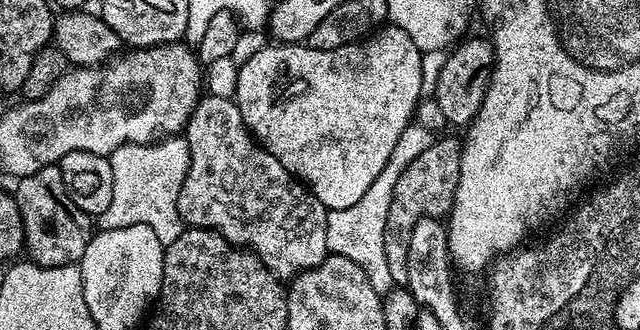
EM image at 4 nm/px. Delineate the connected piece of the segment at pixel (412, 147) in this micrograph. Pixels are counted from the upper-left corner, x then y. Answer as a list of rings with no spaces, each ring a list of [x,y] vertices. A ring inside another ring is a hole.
[[[417,123],[408,125],[406,131],[398,135],[398,143],[394,143],[394,151],[390,151],[386,167],[382,167],[378,179],[370,183],[366,195],[362,195],[362,199],[358,199],[358,203],[351,207],[328,210],[326,247],[329,254],[337,253],[353,263],[358,263],[370,287],[374,287],[374,291],[382,295],[388,294],[394,288],[390,267],[386,263],[386,215],[390,212],[390,199],[394,195],[398,175],[402,175],[402,171],[406,171],[406,167],[410,167],[410,163],[414,163],[414,159],[418,159],[418,155],[422,155],[422,151],[426,151],[426,147],[430,147],[433,140],[434,133],[426,127]]]

